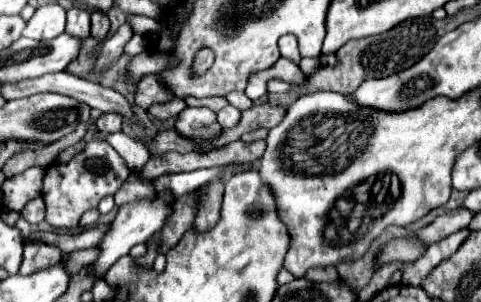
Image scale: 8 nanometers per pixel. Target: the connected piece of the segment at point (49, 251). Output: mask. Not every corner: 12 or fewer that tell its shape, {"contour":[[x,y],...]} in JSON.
{"contour":[[26,244],[18,274],[52,268],[62,258],[56,246]]}

